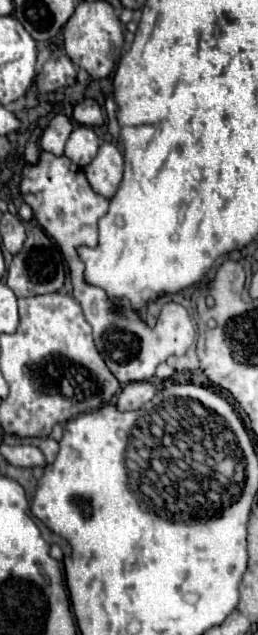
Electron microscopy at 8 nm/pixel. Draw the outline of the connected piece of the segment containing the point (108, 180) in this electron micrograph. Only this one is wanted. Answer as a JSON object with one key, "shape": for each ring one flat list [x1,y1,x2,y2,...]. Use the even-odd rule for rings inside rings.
{"shape":[[102,143,94,161,84,169,90,187,106,199,112,199,112,195,116,193,122,181,122,171,124,159,116,149,116,145,112,143]]}

